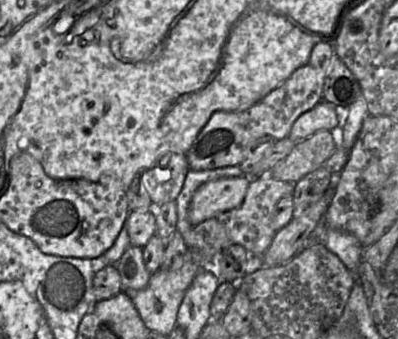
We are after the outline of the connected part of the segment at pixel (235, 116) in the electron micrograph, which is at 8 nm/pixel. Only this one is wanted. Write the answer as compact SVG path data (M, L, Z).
M317 43L308 61L258 102L238 111L220 110L211 115L186 153L190 170L204 171L239 166L246 148L259 138L287 138L293 123L303 113L315 107L323 98L324 80L334 58L334 47Z

